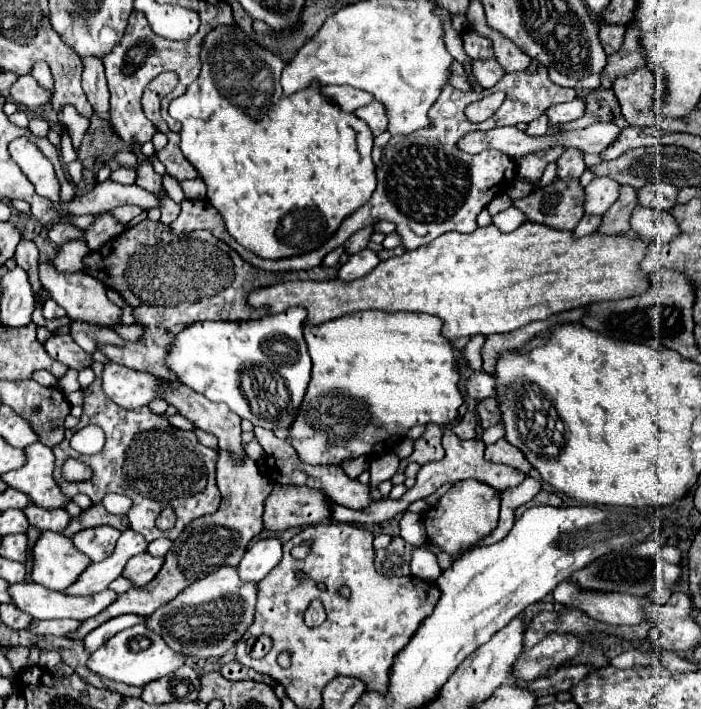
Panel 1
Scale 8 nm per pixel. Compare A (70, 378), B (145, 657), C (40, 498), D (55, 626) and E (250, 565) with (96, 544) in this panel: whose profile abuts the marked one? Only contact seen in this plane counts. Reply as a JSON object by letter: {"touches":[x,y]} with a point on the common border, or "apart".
{"A":"apart","B":"apart","C":"apart","D":"apart","E":"apart"}

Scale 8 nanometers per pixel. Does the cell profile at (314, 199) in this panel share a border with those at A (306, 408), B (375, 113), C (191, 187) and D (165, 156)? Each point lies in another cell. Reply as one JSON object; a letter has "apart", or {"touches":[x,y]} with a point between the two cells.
{"A":"apart","B":{"touches":[364,123]},"C":{"touches":[204,185]},"D":{"touches":[189,162]}}

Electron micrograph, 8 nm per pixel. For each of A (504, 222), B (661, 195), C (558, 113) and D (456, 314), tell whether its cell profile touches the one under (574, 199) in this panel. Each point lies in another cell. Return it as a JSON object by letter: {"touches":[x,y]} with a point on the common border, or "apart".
{"A":{"touches":[520,211]},"B":"apart","C":"apart","D":{"touches":[548,226]}}

